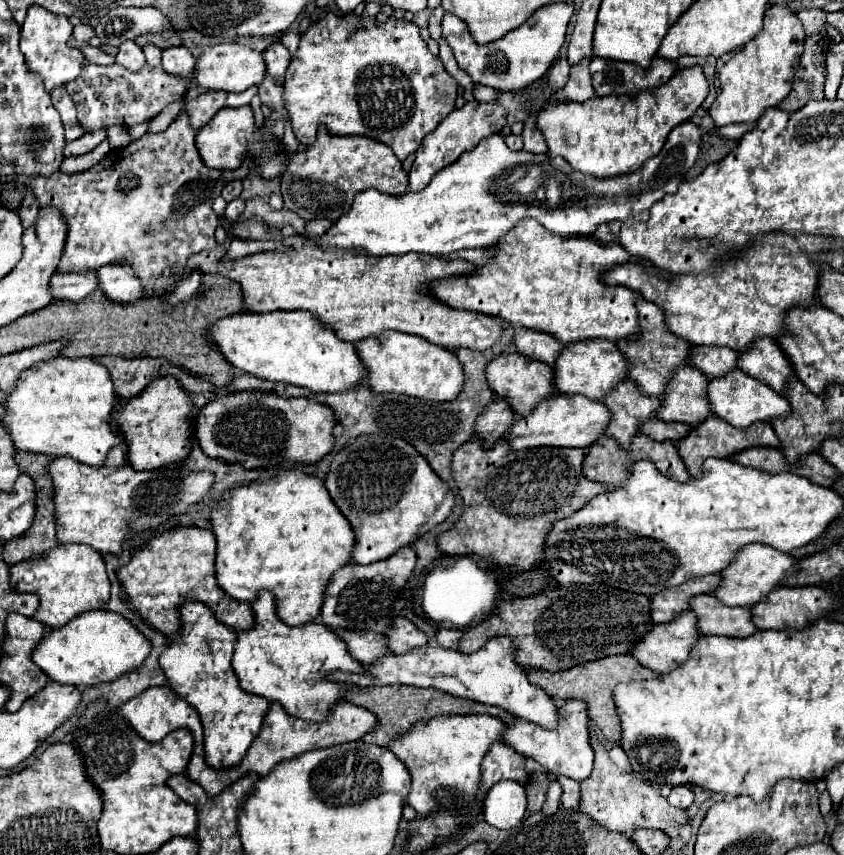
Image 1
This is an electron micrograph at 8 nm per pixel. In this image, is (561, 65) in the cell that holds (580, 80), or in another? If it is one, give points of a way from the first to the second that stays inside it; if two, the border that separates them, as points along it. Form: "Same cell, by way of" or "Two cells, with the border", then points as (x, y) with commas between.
Two cells, with the border (553, 93), (561, 90), (561, 88), (563, 88), (563, 86), (567, 84), (567, 82), (570, 80), (570, 69), (572, 67)

